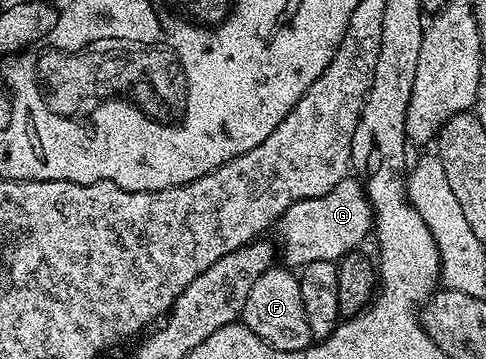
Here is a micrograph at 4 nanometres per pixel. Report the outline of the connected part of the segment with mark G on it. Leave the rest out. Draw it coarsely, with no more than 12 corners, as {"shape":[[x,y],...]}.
{"shape":[[348,175],[277,222],[281,261],[339,262],[373,229]]}

